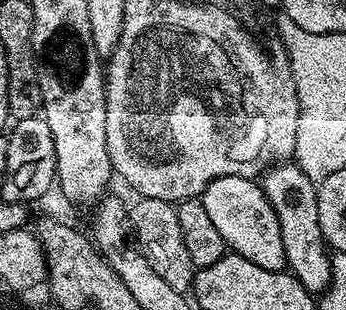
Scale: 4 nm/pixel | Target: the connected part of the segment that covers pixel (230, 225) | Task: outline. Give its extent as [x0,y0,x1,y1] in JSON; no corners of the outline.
[201,177,286,271]

